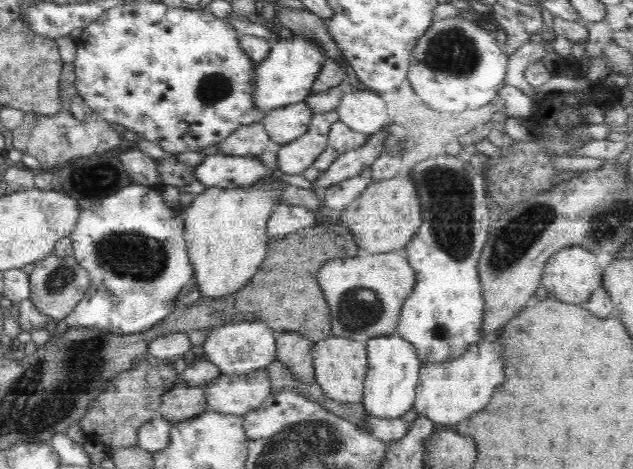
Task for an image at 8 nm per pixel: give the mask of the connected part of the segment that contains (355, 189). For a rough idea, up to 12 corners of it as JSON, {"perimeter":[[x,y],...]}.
{"perimeter":[[371,169],[332,184],[322,195],[343,211],[372,182]]}

